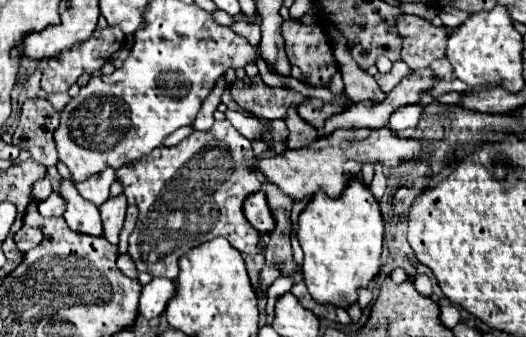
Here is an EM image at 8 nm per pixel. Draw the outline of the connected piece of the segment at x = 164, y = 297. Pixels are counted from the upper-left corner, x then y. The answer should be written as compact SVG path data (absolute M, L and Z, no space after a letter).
M152 279L140 295L140 315L146 319L160 317L168 299L174 295L174 283L170 279Z

